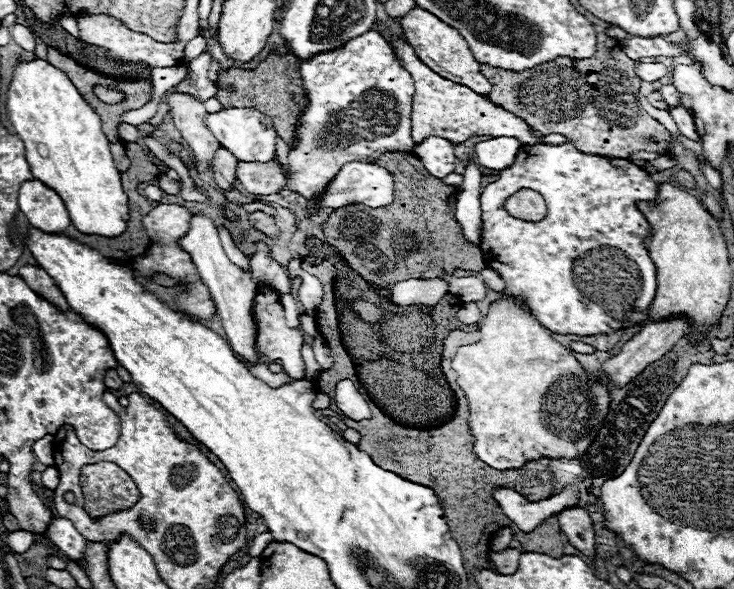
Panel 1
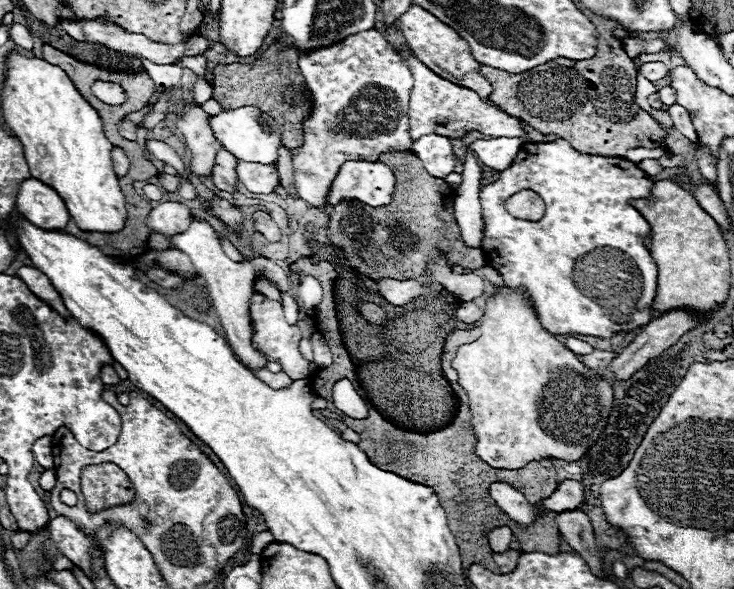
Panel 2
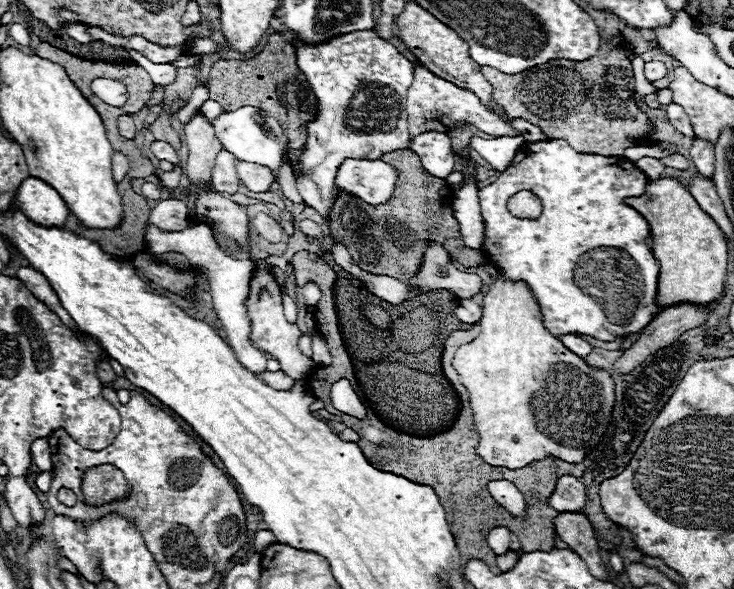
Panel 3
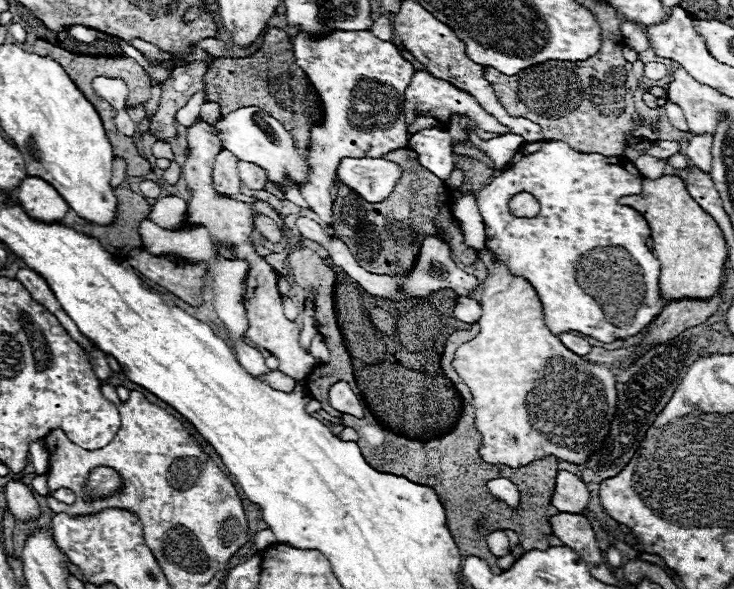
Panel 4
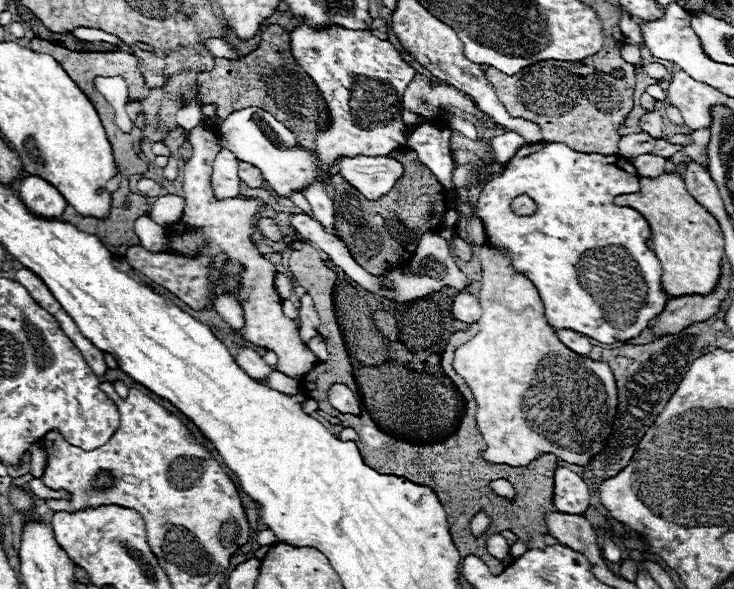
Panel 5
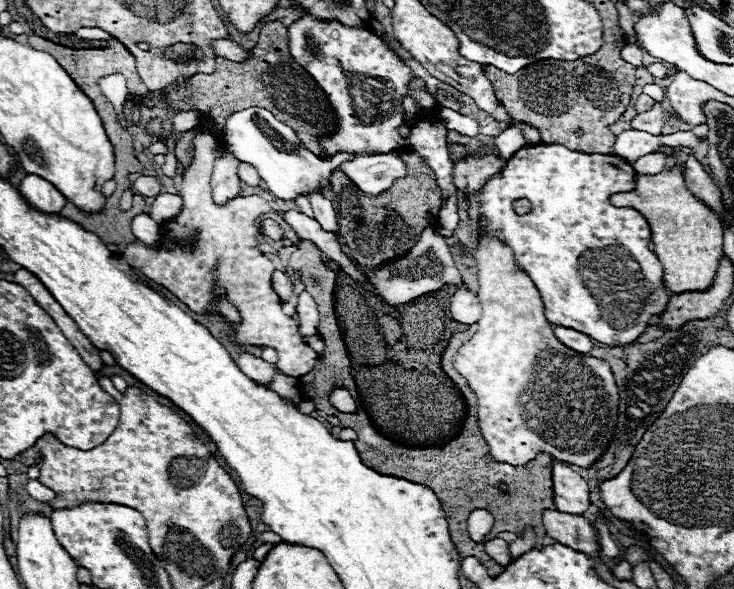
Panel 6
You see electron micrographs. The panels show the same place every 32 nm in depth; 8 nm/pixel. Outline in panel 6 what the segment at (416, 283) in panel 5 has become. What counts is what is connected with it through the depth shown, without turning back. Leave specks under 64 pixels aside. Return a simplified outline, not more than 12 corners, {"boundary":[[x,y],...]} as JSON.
{"boundary":[[424,228],[406,256],[370,274],[392,306],[464,284],[446,238]]}

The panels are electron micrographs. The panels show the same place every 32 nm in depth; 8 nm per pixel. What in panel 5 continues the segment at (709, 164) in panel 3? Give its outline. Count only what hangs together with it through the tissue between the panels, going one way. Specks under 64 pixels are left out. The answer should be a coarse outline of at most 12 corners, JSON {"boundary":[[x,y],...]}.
{"boundary":[[708,130],[692,132],[694,142],[681,151],[708,170]]}

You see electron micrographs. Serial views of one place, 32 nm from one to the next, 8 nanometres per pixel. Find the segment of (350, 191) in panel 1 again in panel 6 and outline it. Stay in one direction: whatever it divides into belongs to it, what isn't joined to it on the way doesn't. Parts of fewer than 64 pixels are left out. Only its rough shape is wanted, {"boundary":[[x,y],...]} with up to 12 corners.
{"boundary":[[396,152],[356,156],[340,170],[368,196],[378,196],[406,166]]}

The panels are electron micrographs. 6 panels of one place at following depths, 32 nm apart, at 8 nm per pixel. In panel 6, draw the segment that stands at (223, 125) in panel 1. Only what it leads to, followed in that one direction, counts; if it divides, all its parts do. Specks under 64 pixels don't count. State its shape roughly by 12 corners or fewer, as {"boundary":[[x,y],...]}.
{"boundary":[[264,108],[230,114],[224,148],[292,200],[354,154],[320,160]]}

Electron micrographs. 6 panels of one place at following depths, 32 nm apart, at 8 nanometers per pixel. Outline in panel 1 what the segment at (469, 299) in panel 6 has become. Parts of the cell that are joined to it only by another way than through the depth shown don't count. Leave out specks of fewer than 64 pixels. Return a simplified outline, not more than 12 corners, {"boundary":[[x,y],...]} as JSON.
{"boundary":[[464,304],[458,312],[462,324],[478,324],[478,304]]}

